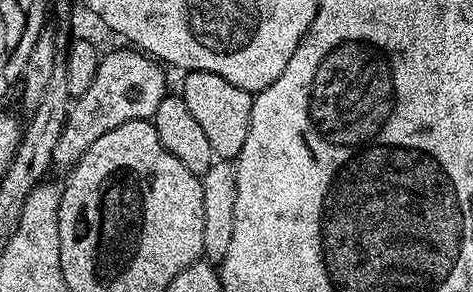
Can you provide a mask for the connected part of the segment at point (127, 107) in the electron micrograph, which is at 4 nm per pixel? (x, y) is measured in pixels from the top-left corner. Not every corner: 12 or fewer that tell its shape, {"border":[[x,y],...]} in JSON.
{"border":[[135,48],[99,58],[71,102],[52,164],[71,170],[106,131],[146,121],[169,92]]}

